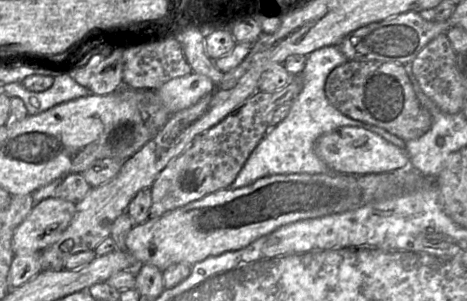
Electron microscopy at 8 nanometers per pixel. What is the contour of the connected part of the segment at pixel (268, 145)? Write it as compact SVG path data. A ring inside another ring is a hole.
M326 46L326 47L323 47L321 49L317 49L317 50L311 52L309 55L306 56L306 62L305 62L305 66L304 66L304 69L302 70L302 72L299 75L292 75L292 76L299 76L301 78L302 89L301 89L300 93L297 95L297 97L291 102L291 105L290 105L291 107L290 107L290 111L289 111L288 115L281 122L279 122L277 125L275 125L273 128L271 128L266 133L266 135L263 137L263 139L259 142L259 144L256 146L256 148L250 154L250 156L246 160L245 164L243 165L241 171L237 175L236 179L233 181L233 183L230 185L230 187L228 189L241 188L241 187L247 186L249 184L252 184L253 182L255 182L256 180L258 180L258 179L260 179L262 177L275 175L275 174L297 174L297 173L323 174L323 173L333 173L333 172L330 171L330 169L316 155L316 153L314 151L315 141L321 135L323 135L325 133L328 133L328 132L330 132L330 131L332 131L332 130L334 130L334 129L336 129L338 127L344 127L344 126L359 127L359 128L362 128L362 129L365 129L365 130L368 130L368 131L372 132L372 125L366 124L366 123L361 122L361 121L357 121L357 120L351 119L348 116L342 114L338 109L336 109L330 103L330 101L327 99L327 97L325 95L324 87L325 87L325 82L326 82L326 79L327 79L328 75L330 74L330 72L333 69L335 69L336 67L346 63L347 61L348 61L348 59L339 50L339 48L337 46Z

